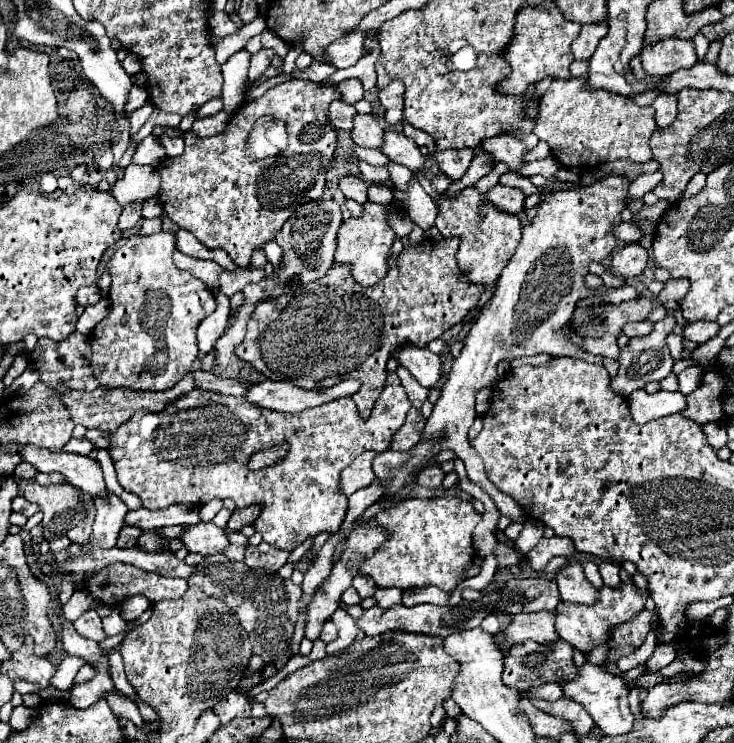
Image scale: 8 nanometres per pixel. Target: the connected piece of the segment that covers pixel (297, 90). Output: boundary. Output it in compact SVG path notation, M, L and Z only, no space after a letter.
M289 79L239 107L231 115L223 133L215 137L197 137L187 131L183 135L183 155L165 159L159 165L159 201L163 203L165 215L181 229L191 231L207 249L219 247L227 251L239 267L247 267L253 251L263 251L299 205L323 195L327 169L337 149L337 129L327 121L327 109L335 99L341 99L337 85L321 86L307 79Z

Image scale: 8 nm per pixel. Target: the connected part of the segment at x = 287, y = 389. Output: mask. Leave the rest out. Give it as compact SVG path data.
M349 379L341 381L339 385L327 389L327 391L305 391L289 381L261 381L247 387L245 399L253 405L283 411L283 413L299 413L303 409L333 401L337 397L349 397L359 389L359 381Z

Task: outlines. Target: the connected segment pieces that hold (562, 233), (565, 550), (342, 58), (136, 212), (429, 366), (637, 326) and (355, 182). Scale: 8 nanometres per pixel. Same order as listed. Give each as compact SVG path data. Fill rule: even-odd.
M609 175L589 187L583 187L581 191L555 191L549 201L541 203L537 217L523 229L515 255L501 271L493 297L473 323L463 351L455 359L441 389L441 397L425 423L419 443L409 451L383 451L375 457L373 471L385 487L385 497L397 497L401 491L417 485L417 473L435 465L433 461L443 449L451 449L465 461L469 479L491 495L501 515L509 517L513 523L525 523L527 515L521 505L491 485L479 455L469 445L467 431L477 417L475 395L483 387L495 385L495 367L503 359L513 361L517 357L537 353L577 357L575 353L565 351L569 347L561 329L569 323L577 301L589 297L589 291L583 285L587 263L607 259L617 247L617 239L611 235L611 229L621 223L619 213L625 207L623 199L627 185L627 179Z
M559 535L549 537L549 539L543 537L543 539L527 553L527 563L531 565L531 569L543 571L545 565L547 565L553 557L559 557L559 555L571 559L571 557L575 555L575 545L573 545L573 541L567 539L567 537L559 537Z
M379 27L377 29L367 29L367 31L351 31L349 35L333 41L327 51L325 57L331 65L335 65L337 69L345 69L355 65L361 55L365 55L365 39L367 37L375 37L379 39Z
M129 203L123 207L123 213L119 217L119 229L133 229L141 219L141 203Z
M405 347L397 353L397 361L427 389L435 387L441 377L441 359L427 347Z
M641 321L641 323L627 323L623 327L623 333L627 337L643 337L643 335L651 333L651 329L653 329L653 323L651 321Z
M354 175L341 177L338 186L345 197L351 197L351 199L355 199L355 201L359 201L359 203L365 203L368 199L367 183Z

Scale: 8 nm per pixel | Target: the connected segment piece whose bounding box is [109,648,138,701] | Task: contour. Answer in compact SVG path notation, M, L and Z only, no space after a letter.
M115 648L109 651L109 664L111 679L113 680L115 688L120 692L122 691L125 696L134 701L138 695L127 680L123 658L120 652Z

